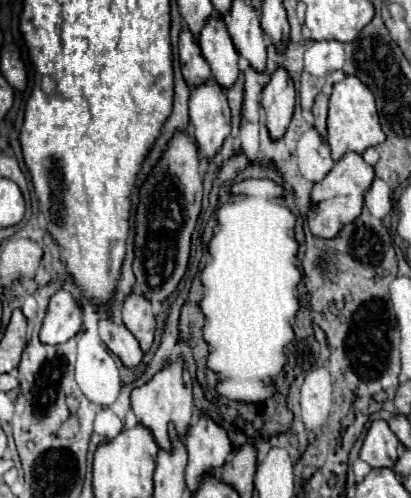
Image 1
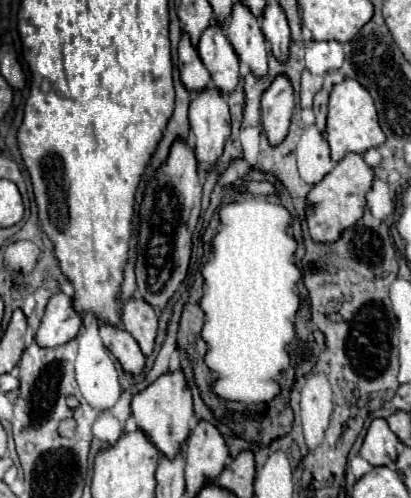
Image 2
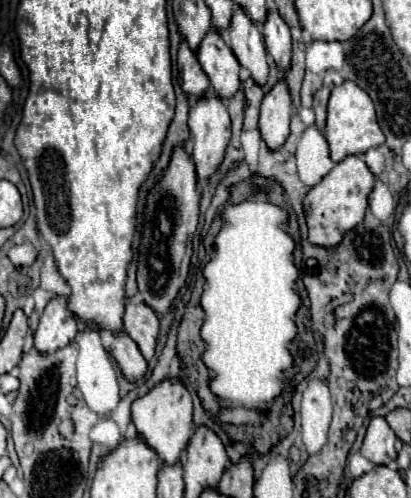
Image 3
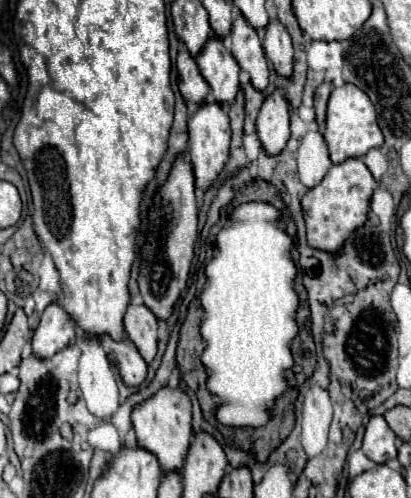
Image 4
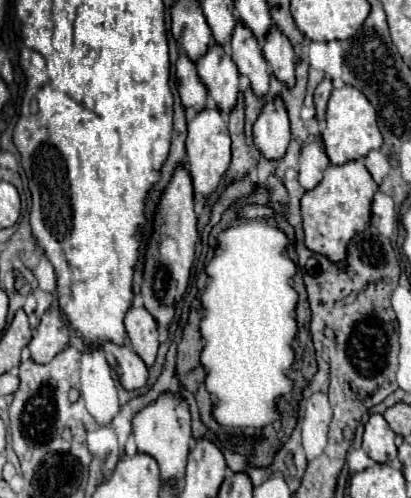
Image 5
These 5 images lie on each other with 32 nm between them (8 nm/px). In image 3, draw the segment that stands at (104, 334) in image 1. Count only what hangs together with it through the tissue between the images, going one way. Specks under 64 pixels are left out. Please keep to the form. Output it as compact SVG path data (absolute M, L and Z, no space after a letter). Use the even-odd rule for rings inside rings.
M102 330L100 338L102 338L102 346L118 362L118 366L128 382L138 382L144 378L146 360L144 360L144 356L140 356L140 350L136 348L134 340L128 334L124 334L124 332L112 334L108 330Z

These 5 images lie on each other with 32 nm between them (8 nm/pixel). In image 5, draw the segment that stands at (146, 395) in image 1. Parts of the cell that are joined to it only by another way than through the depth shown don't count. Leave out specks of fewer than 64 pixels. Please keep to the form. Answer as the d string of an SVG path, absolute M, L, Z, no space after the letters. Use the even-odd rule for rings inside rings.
M162 394L154 404L146 406L132 420L132 432L138 446L138 452L152 456L160 468L160 480L180 482L184 478L186 458L190 452L190 412L182 398L172 398L170 394Z

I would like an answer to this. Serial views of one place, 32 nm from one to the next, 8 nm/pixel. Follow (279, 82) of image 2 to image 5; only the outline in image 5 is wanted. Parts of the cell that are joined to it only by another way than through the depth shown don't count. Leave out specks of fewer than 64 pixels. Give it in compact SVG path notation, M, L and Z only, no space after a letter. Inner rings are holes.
M276 98L274 102L264 106L262 114L254 122L252 136L258 152L266 160L284 158L286 148L290 144L290 124L282 100Z

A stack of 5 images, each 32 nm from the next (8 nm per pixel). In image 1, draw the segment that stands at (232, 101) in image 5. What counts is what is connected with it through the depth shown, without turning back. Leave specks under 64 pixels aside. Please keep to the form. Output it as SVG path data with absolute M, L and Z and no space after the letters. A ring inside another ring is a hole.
M212 16L208 20L208 24L204 26L204 32L200 34L200 52L204 56L204 60L208 62L210 70L212 70L212 78L218 86L222 86L224 90L232 88L238 80L238 52L226 32L226 24L224 20L220 20L220 16Z

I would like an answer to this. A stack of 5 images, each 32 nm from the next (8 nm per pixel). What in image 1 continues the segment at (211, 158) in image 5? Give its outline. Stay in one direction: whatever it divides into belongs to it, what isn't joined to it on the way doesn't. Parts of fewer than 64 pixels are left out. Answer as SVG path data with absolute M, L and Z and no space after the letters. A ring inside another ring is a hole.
M214 82L192 88L190 122L194 126L194 138L200 158L214 158L220 152L226 136L230 134L230 108L224 88Z

